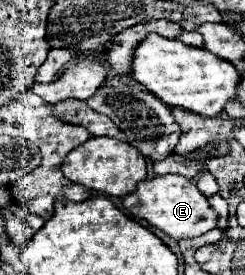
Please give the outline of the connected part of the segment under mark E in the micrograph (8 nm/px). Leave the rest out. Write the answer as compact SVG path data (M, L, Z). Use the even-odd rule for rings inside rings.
M157 175L137 185L137 191L123 197L123 207L137 219L147 221L151 227L161 229L173 239L199 237L217 227L219 213L209 205L207 197L197 189L193 181L181 175Z

